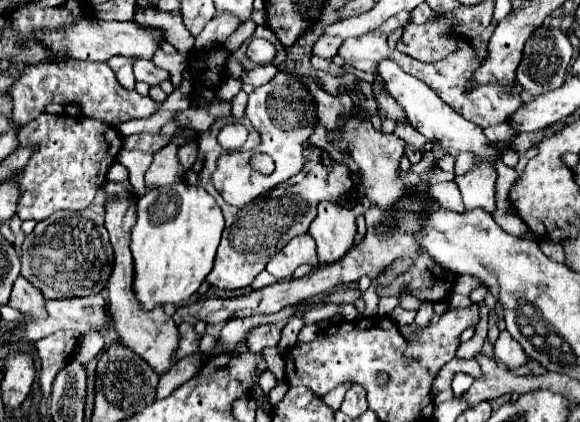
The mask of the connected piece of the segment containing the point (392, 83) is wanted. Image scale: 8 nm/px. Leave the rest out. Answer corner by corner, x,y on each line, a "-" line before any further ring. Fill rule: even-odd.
385,58
377,64
377,72
385,82
385,88
389,92
389,96
403,108
407,122
419,132
423,134
429,142
439,144
443,148
453,148
453,150
467,150
475,156
473,166
467,174
457,176
455,184
459,186
465,210
475,210
481,208
489,214
495,212
495,180
497,180
497,170
495,170
495,162
501,158
503,148
497,148
493,142
489,142
483,134
483,128
479,128
477,124
465,120
461,114
457,114
451,106
447,106
425,82
421,82
415,76
405,74
399,64
391,58

